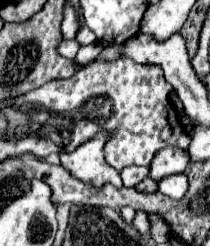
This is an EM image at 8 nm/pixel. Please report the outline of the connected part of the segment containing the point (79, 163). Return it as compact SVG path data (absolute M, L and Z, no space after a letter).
M102 134L94 136L86 144L78 146L74 152L60 154L60 162L74 178L78 178L84 184L92 184L94 188L102 188L104 184L122 188L120 172L108 166L104 160L102 148L104 148L106 138L108 136L102 136Z

